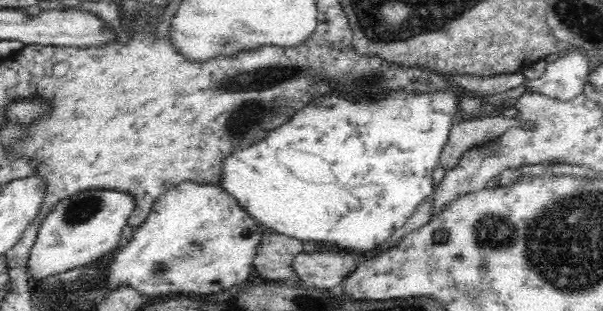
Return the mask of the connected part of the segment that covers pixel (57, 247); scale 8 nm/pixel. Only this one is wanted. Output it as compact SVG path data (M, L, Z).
M114 189L104 190L83 190L72 194L70 198L64 198L56 204L52 212L43 220L42 226L36 234L36 242L30 248L30 260L28 260L28 275L35 280L40 280L48 276L60 274L73 268L81 268L88 263L94 262L112 248L119 246L121 231L127 225L130 214L136 209L135 200L128 191L118 191Z

